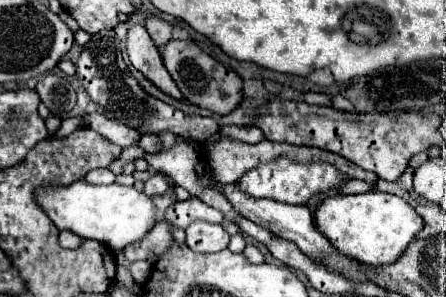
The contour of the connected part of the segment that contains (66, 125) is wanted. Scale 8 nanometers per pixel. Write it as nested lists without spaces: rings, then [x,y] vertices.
[[[81,116],[67,118],[65,120],[62,120],[61,127],[59,128],[59,130],[53,135],[49,136],[48,138],[56,139],[66,137],[73,133],[74,131],[76,131],[81,126],[82,126]]]

